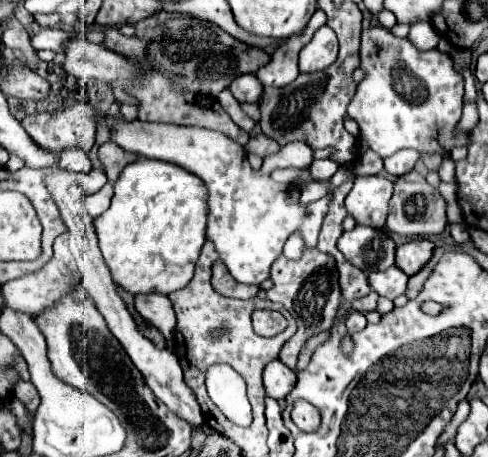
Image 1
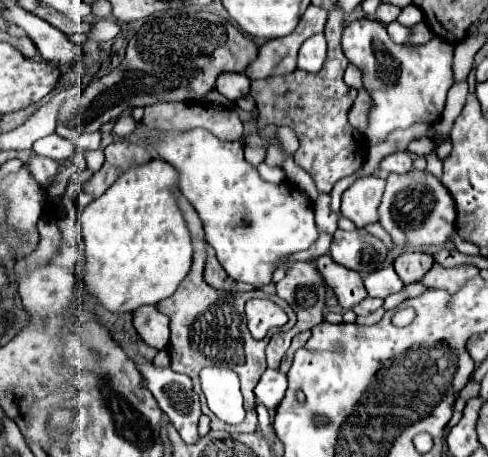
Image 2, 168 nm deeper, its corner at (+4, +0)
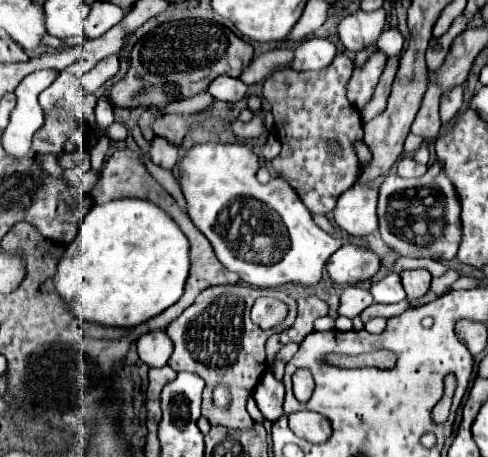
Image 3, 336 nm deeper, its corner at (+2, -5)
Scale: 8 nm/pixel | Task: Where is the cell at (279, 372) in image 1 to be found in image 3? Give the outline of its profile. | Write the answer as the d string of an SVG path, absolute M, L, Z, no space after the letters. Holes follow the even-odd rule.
M267 370L261 376L261 382L257 384L257 388L253 390L253 398L261 410L261 414L265 416L265 420L279 420L283 414L283 382L273 378L273 374Z

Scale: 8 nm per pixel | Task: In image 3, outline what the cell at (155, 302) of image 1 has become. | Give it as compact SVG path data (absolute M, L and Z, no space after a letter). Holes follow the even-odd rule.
M153 330L137 340L137 352L149 368L161 368L171 358L173 344L163 330Z

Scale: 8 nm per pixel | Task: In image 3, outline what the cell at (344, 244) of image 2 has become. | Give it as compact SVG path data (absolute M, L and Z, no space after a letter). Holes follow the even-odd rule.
M355 244L341 246L327 260L327 272L331 280L337 284L355 284L359 280L369 280L379 272L379 268L381 268L379 256Z

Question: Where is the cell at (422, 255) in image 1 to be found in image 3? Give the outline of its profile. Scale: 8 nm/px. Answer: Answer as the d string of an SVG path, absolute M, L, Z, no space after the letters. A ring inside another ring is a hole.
M403 270L399 276L407 298L421 298L429 290L431 274L427 270Z

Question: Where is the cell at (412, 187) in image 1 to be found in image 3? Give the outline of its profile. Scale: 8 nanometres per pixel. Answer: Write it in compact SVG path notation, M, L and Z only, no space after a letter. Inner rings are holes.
M439 162L429 166L421 178L401 178L389 174L379 188L379 232L383 242L407 258L451 260L461 244L459 198L453 184L443 174Z

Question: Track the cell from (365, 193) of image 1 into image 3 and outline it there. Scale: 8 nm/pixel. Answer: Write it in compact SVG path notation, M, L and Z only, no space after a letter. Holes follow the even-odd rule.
M355 182L335 206L335 224L355 236L377 234L377 188Z

